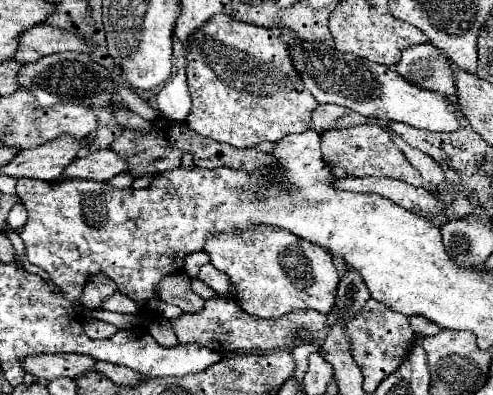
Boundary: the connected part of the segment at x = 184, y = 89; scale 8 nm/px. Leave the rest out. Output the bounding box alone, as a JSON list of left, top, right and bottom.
[156,38,190,122]

